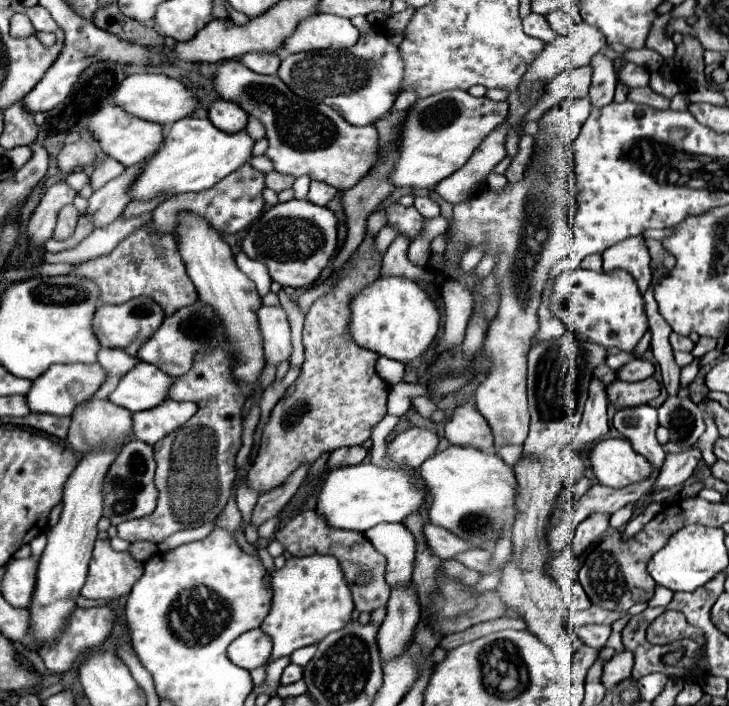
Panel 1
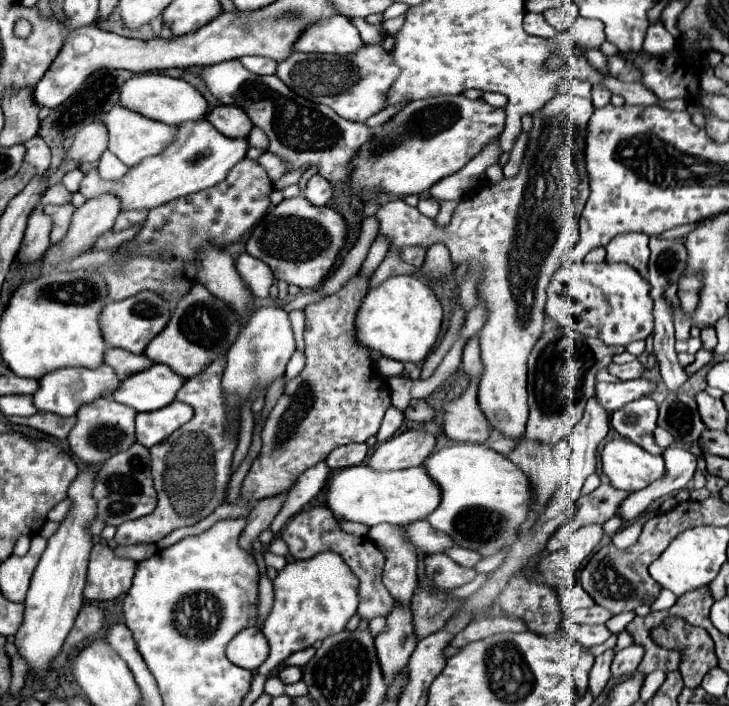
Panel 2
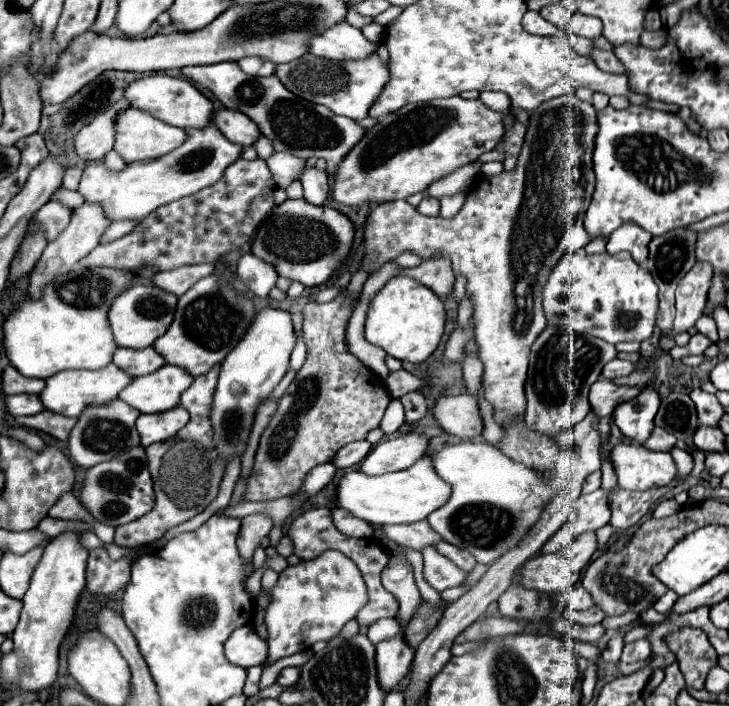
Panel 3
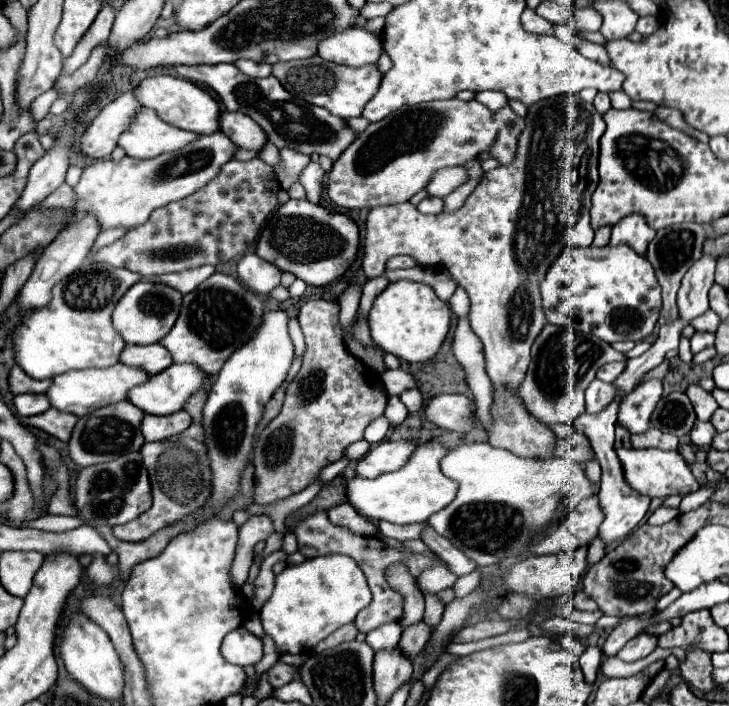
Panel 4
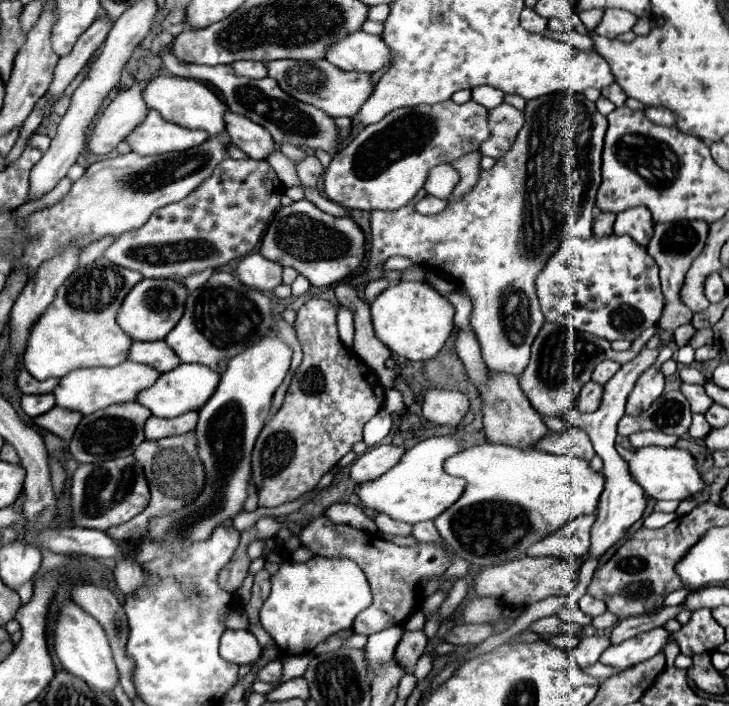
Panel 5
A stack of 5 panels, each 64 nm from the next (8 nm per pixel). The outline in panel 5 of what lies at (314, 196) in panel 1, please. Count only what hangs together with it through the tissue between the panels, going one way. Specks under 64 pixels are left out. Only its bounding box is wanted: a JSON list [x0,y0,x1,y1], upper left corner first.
[296,154,324,188]

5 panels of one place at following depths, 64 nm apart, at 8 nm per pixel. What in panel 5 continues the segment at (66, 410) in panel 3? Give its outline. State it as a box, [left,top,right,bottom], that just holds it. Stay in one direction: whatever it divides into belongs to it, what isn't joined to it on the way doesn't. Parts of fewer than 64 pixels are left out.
[54,360,162,414]

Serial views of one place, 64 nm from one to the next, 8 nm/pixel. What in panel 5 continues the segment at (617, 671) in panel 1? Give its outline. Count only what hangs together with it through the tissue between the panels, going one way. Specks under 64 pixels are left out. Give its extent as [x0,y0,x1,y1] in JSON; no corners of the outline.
[599,628,671,668]

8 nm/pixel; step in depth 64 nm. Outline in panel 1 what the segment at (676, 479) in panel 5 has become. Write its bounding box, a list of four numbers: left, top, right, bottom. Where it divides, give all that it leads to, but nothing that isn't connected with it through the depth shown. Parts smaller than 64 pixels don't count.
[590,438,654,488]

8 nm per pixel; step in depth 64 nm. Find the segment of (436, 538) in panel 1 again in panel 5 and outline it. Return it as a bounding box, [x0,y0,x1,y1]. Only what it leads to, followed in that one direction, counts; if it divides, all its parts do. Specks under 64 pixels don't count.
[374,512,412,536]

